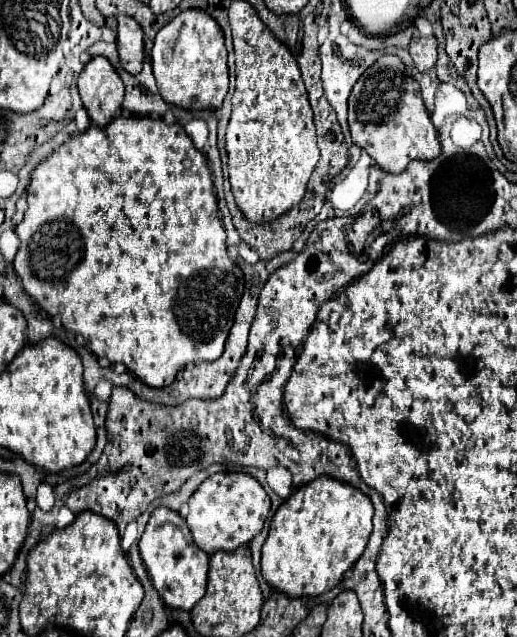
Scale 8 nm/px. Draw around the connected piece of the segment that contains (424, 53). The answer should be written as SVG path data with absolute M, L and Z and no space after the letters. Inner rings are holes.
M414 34L412 36L412 42L410 42L410 54L412 54L412 60L414 60L414 66L420 70L420 72L428 72L434 64L436 64L436 38L430 36L422 36L422 34Z

